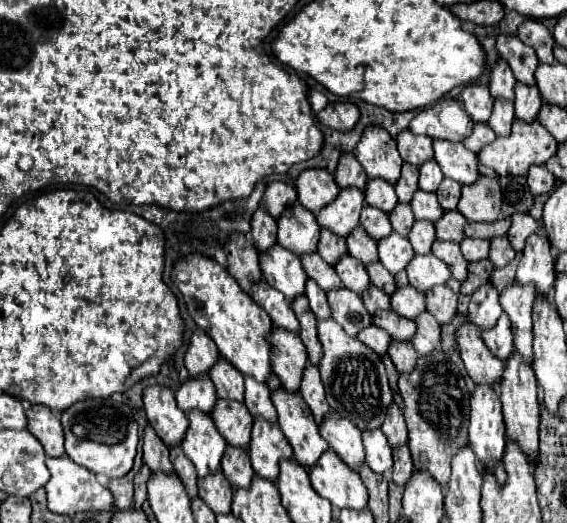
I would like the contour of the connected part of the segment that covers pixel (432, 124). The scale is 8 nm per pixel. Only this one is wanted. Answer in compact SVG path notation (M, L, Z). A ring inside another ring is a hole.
M440 100L436 106L418 112L410 120L410 130L414 134L424 134L430 138L442 138L450 142L462 142L470 136L474 122L466 114L462 102L458 100Z

